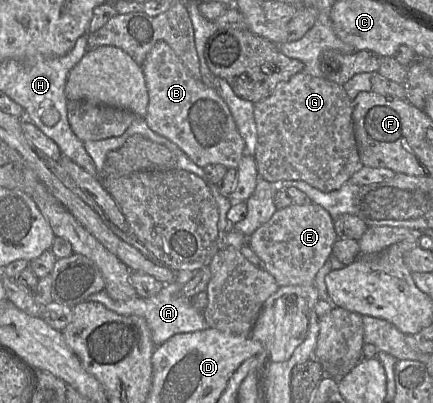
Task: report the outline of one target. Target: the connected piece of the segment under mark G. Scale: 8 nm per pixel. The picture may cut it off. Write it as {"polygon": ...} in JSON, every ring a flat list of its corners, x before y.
{"polygon":[[301,71,288,81,279,83,269,97,254,103,254,118,257,128,254,158,259,178,270,183,300,180,329,193,342,187,363,166,354,133,352,100,343,86,323,77,314,77]]}

